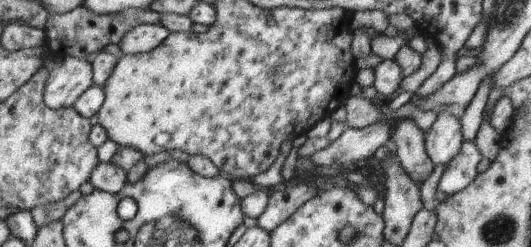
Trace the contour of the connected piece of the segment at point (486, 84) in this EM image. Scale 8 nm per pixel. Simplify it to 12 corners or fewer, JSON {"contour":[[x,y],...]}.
{"contour":[[490,72],[461,117],[463,140],[475,140],[496,72]]}

